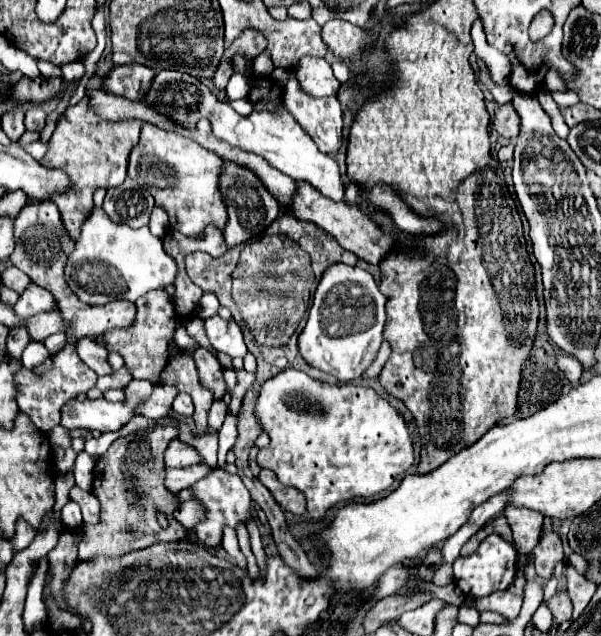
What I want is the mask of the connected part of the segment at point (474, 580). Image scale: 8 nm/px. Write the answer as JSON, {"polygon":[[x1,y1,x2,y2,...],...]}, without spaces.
{"polygon":[[491,533,473,555,459,557,453,563,453,581,463,593,485,593,487,597,487,593,507,589,515,579,515,569,517,569,517,549,511,543,507,543,501,535]]}

